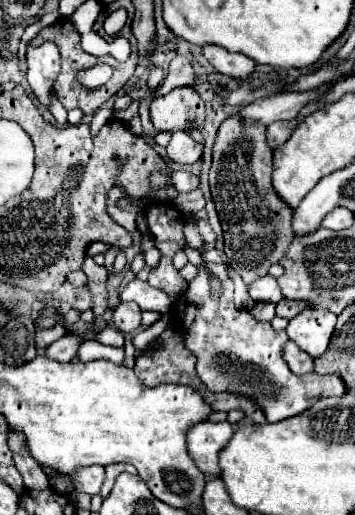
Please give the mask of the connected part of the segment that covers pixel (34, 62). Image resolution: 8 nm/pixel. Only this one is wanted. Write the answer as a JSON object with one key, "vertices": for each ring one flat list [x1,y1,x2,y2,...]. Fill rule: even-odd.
{"vertices":[[43,43,39,47,27,47,27,81,35,97,49,109,51,97,55,93,55,77,59,77,59,49,53,43]]}

